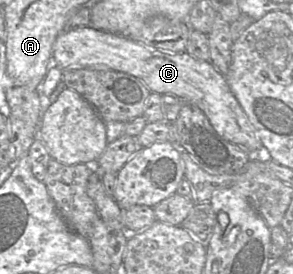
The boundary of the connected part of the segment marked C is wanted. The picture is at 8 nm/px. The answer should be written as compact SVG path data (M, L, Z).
M90 26L66 29L55 40L52 59L62 71L68 68L111 69L135 76L143 81L151 93L171 94L181 101L195 104L208 118L215 131L225 140L237 144L248 152L259 150L263 145L248 116L231 91L226 77L210 61L198 60L187 52L169 53L132 41L120 34L96 30Z

